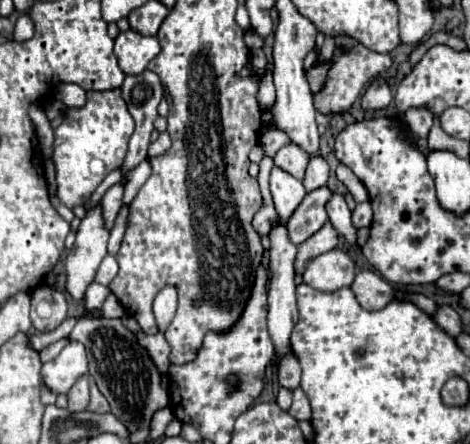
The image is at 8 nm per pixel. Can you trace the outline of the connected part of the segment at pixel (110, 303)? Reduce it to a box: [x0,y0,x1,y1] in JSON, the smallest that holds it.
[102,293,120,317]

